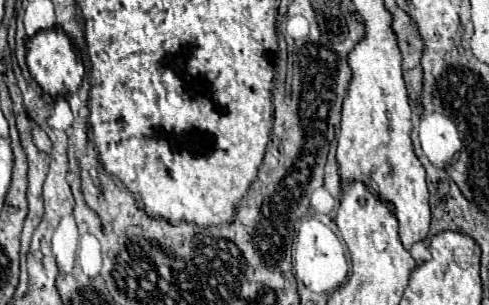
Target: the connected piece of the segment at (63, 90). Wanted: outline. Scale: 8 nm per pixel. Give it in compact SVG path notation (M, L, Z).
M61 28L39 32L27 40L27 66L43 94L51 98L61 98L77 92L83 80L83 64L77 60L73 42L65 36L65 32L61 32Z

